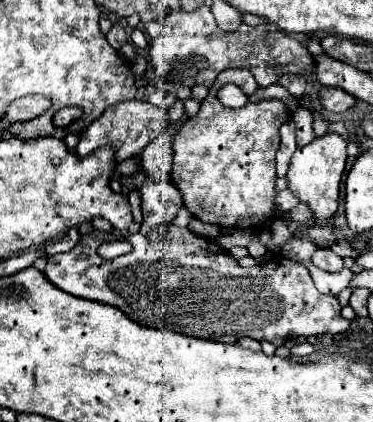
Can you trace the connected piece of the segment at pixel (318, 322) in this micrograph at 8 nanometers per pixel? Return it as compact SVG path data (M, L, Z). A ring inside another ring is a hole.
M140 171L132 179L124 177L122 185L138 185L142 193L144 223L140 231L146 233L152 225L168 225L168 233L162 241L156 241L154 253L138 251L110 261L96 253L96 249L106 241L104 237L82 237L72 251L48 257L44 273L48 281L62 291L82 299L116 305L132 321L146 327L224 343L236 343L238 337L246 335L280 347L288 341L288 335L338 335L350 327L350 321L340 315L342 307L338 299L334 295L320 293L302 263L274 255L254 267L240 267L230 253L216 245L216 241L176 227L172 221L176 211L182 207L182 195L168 179L150 181L144 171Z

